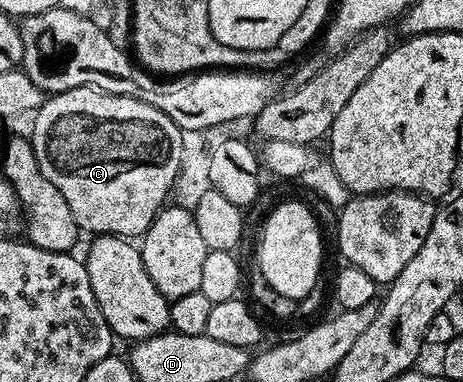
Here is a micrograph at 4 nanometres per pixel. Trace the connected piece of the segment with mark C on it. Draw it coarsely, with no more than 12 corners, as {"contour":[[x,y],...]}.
{"contour":[[97,88],[32,113],[39,170],[82,233],[140,238],[186,140]]}

